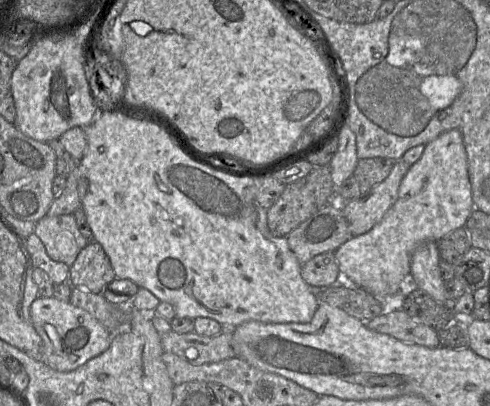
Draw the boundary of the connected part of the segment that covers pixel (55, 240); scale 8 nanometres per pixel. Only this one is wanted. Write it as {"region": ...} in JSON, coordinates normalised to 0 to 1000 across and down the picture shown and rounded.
{"region":[[[149,527],[94,530],[73,547],[69,574],[106,640],[133,648],[141,658],[182,599],[163,574]]]}

